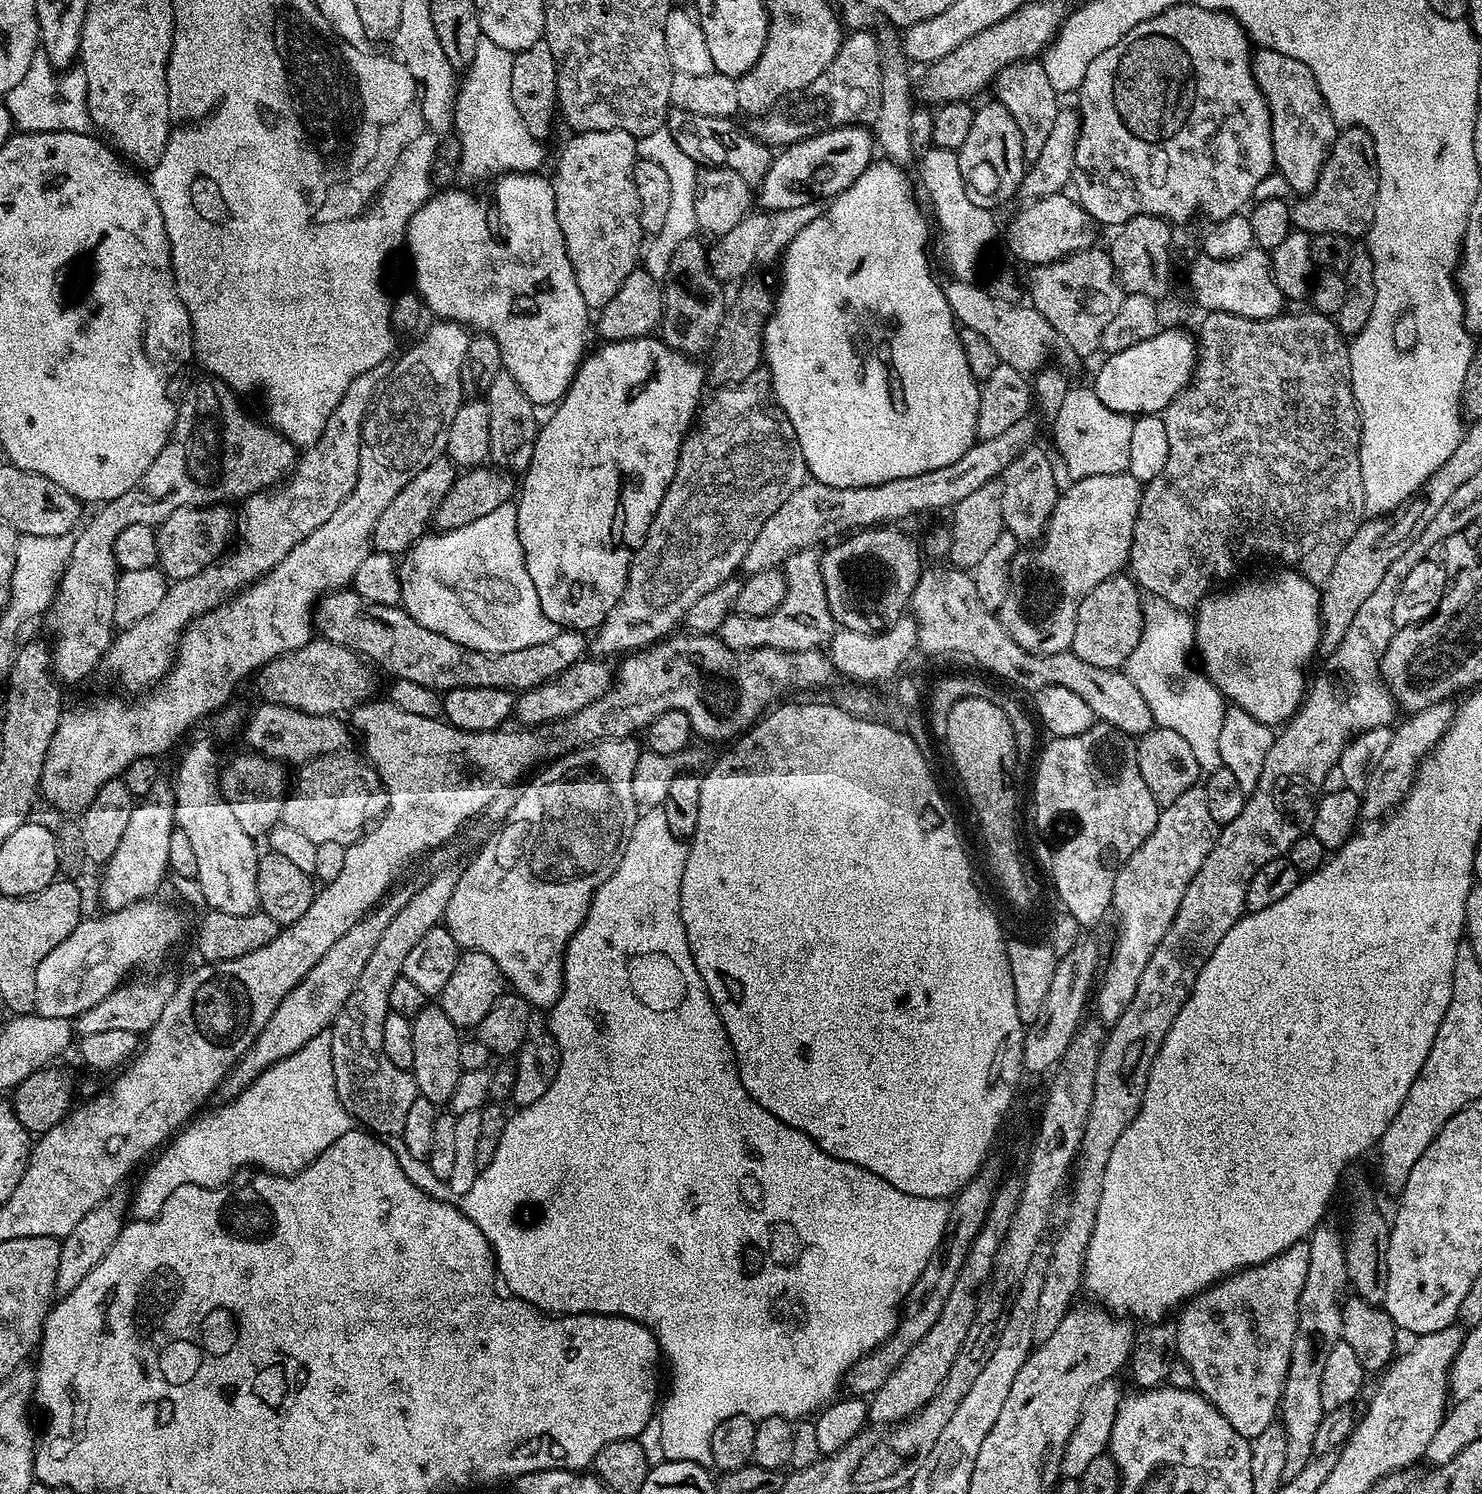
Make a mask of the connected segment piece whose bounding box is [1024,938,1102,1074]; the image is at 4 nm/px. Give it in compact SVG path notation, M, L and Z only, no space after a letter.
M1088 938L1080 939L1070 954L1057 959L1050 991L1046 993L1046 1003L1038 1013L1038 1018L1027 1025L1024 1033L1024 1068L1027 1071L1051 1073L1064 1057L1066 1046L1070 1046L1074 1034L1085 1019L1084 1006L1087 1002L1089 1005L1101 966L1100 948Z

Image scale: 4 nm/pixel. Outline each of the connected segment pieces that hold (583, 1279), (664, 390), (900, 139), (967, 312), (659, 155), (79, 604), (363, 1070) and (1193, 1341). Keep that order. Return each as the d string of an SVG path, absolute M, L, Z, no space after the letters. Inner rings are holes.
M663 807L647 809L637 819L626 854L622 858L622 862L618 862L618 870L614 870L614 874L610 878L606 878L606 882L602 882L602 886L598 886L590 910L584 919L584 925L572 935L568 948L564 951L564 989L560 1000L552 1005L550 1009L552 1017L548 1020L549 1026L552 1027L550 1035L556 1041L556 1045L560 1047L558 1074L554 1078L550 1090L546 1090L546 1094L542 1094L542 1098L538 1098L538 1102L534 1102L529 1108L520 1108L517 1116L513 1115L509 1119L508 1125L504 1127L502 1138L498 1142L498 1150L494 1150L494 1159L490 1161L490 1166L479 1169L474 1186L470 1186L470 1190L466 1190L466 1194L459 1197L458 1207L466 1214L466 1218L470 1218L470 1222L474 1222L474 1226L478 1226L478 1230L482 1230L482 1234L486 1234L486 1238L491 1242L492 1252L496 1255L496 1270L499 1279L502 1281L503 1287L505 1284L509 1288L507 1291L515 1299L525 1300L527 1304L533 1304L541 1312L549 1314L592 1312L596 1316L625 1316L652 1331L654 1338L660 1344L661 1353L666 1360L672 1363L672 1393L665 1400L663 1397L658 1408L661 1457L664 1460L689 1460L695 1464L707 1465L710 1460L710 1438L714 1434L714 1426L718 1426L718 1422L735 1416L751 1416L757 1422L765 1420L768 1416L781 1416L796 1422L823 1409L837 1395L836 1387L841 1387L850 1368L895 1330L900 1317L901 1304L906 1298L907 1292L914 1286L914 1282L918 1281L918 1274L922 1274L926 1262L930 1262L930 1254L934 1254L938 1242L944 1239L950 1204L948 1200L918 1198L914 1194L902 1194L902 1190L894 1190L894 1186L890 1186L890 1182L878 1178L878 1174L874 1174L862 1166L854 1166L854 1162L846 1162L826 1155L805 1132L800 1132L798 1129L782 1123L778 1118L774 1118L774 1114L770 1114L765 1108L758 1106L758 1102L754 1102L754 1098L750 1098L746 1086L742 1086L740 1071L736 1068L736 1055L732 1053L732 1043L708 996L706 986L698 974L686 938L686 930L680 913L680 891L682 890L682 870L686 870L687 857L688 844L681 837L672 833L669 824L666 823ZM528 1208L536 1208L540 1220L528 1220Z
M655 335L639 336L633 340L609 340L599 346L601 348L597 352L589 351L581 359L576 375L572 378L572 385L568 387L559 403L551 409L552 417L545 424L543 421L542 427L537 431L532 461L528 471L523 473L522 483L518 488L518 499L515 501L518 514L518 542L522 542L526 570L530 570L530 582L534 582L534 590L538 590L538 602L542 602L542 614L561 629L582 633L599 626L606 618L606 614L614 610L614 602L622 598L622 590L626 586L626 578L632 565L632 553L646 538L650 522L654 522L654 514L658 514L658 506L662 506L662 498L678 466L680 447L684 445L684 437L693 427L694 417L702 404L700 387L706 384L705 369L699 368L696 365L699 363L693 357L674 351Z
M884 26L875 33L880 44L880 89L882 102L878 106L878 118L870 125L874 133L874 144L877 149L885 152L887 159L893 164L908 166L914 155L912 146L912 113L914 103L914 80L908 77L910 61L904 55L902 36L897 29Z
M955 278L949 281L949 284L943 285L943 289L957 325L982 334L999 363L1025 374L1035 374L1051 361L1048 359L1055 352L1065 351L1066 345L1058 330L1054 330L1054 326L1050 326L1050 322L1046 322L1036 308L1024 302L998 302L990 298L987 287L980 285L979 288L976 282Z
M666 126L659 127L658 130L654 130L653 133L644 135L637 139L636 152L641 159L652 160L658 162L658 166L662 167L662 170L669 175L670 179L670 205L669 214L665 219L665 223L662 225L660 231L656 232L649 240L650 244L645 245L642 254L642 267L644 271L648 272L652 278L658 281L663 281L668 275L668 268L670 264L670 258L673 257L674 252L682 244L682 242L691 239L697 233L697 214L694 212L694 194L696 193L697 171L698 165L695 160L690 158L688 154L683 153L679 149L677 142Z
M215 378L203 379L194 381L185 390L184 397L179 397L172 433L166 446L162 446L158 458L150 462L150 470L146 470L146 474L142 474L142 478L138 478L138 482L134 482L134 486L130 486L126 494L118 494L118 498L99 505L93 511L96 513L89 518L88 525L86 520L83 527L75 533L72 553L60 576L60 583L56 585L52 607L46 613L46 621L48 620L53 634L56 635L56 641L51 641L50 644L50 668L55 679L65 685L76 684L79 680L86 679L95 668L99 669L108 647L112 645L116 628L114 590L118 575L114 542L118 534L126 530L126 526L159 522L179 508L224 504L232 502L228 500L238 499L239 496L247 498L256 492L271 489L291 473L298 459L297 449L283 434L271 426L265 426L263 423L260 425L254 417L248 416L247 410L240 405L241 397L233 392L230 385Z
M455 867L444 868L437 876L430 877L424 888L409 897L407 903L396 912L390 926L386 926L378 947L374 954L370 954L370 962L366 962L362 970L362 978L358 978L358 986L354 986L354 994L346 998L346 1006L342 1006L330 1025L334 1086L338 1090L338 1098L352 1115L353 1121L360 1123L361 1120L364 1123L361 1125L367 1131L380 1138L399 1137L402 1126L406 1126L410 1105L418 1095L416 1079L411 1071L394 1066L394 1062L386 1058L386 1050L382 1046L382 1026L386 1026L390 1011L390 990L404 971L406 954L414 950L426 930L437 927L443 921L459 877L460 873Z
M1303 1239L1282 1254L1252 1268L1243 1268L1192 1297L1179 1309L1180 1320L1175 1321L1176 1350L1179 1359L1184 1360L1194 1374L1195 1391L1207 1398L1218 1414L1249 1442L1278 1416L1294 1346L1298 1298L1302 1286L1306 1286L1306 1270L1310 1270L1310 1246L1307 1239Z

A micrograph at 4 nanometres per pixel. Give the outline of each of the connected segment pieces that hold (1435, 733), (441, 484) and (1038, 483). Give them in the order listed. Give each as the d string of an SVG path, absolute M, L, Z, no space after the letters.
M1445 702L1430 706L1421 712L1411 713L1404 718L1408 720L1401 719L1395 725L1394 735L1386 754L1378 758L1378 762L1373 764L1371 772L1368 773L1368 785L1362 793L1359 813L1365 821L1379 821L1389 815L1396 805L1404 801L1404 796L1411 790L1412 783L1416 781L1416 771L1420 769L1420 763L1442 739L1445 730L1452 725L1453 715L1453 705Z
M443 455L434 458L434 462L426 466L426 470L421 470L414 478L410 478L410 482L406 482L406 486L398 490L394 502L390 502L390 506L386 506L386 510L382 510L381 516L378 517L378 526L374 526L372 535L373 549L394 557L399 557L400 552L407 553L416 541L421 540L429 531L434 514L438 506L442 506L446 494L450 494L457 475L456 465L448 459L447 455Z
M1036 447L1024 448L1002 474L1002 518L1006 531L1014 534L1017 542L1039 541L1061 494L1061 489L1056 488L1056 472L1047 454Z

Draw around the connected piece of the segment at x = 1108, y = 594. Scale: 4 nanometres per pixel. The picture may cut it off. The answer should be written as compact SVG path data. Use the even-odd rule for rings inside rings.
M1117 574L1098 582L1078 606L1070 651L1090 666L1123 669L1130 654L1134 654L1134 646L1138 646L1138 638L1142 638L1143 605L1141 589L1131 575Z

